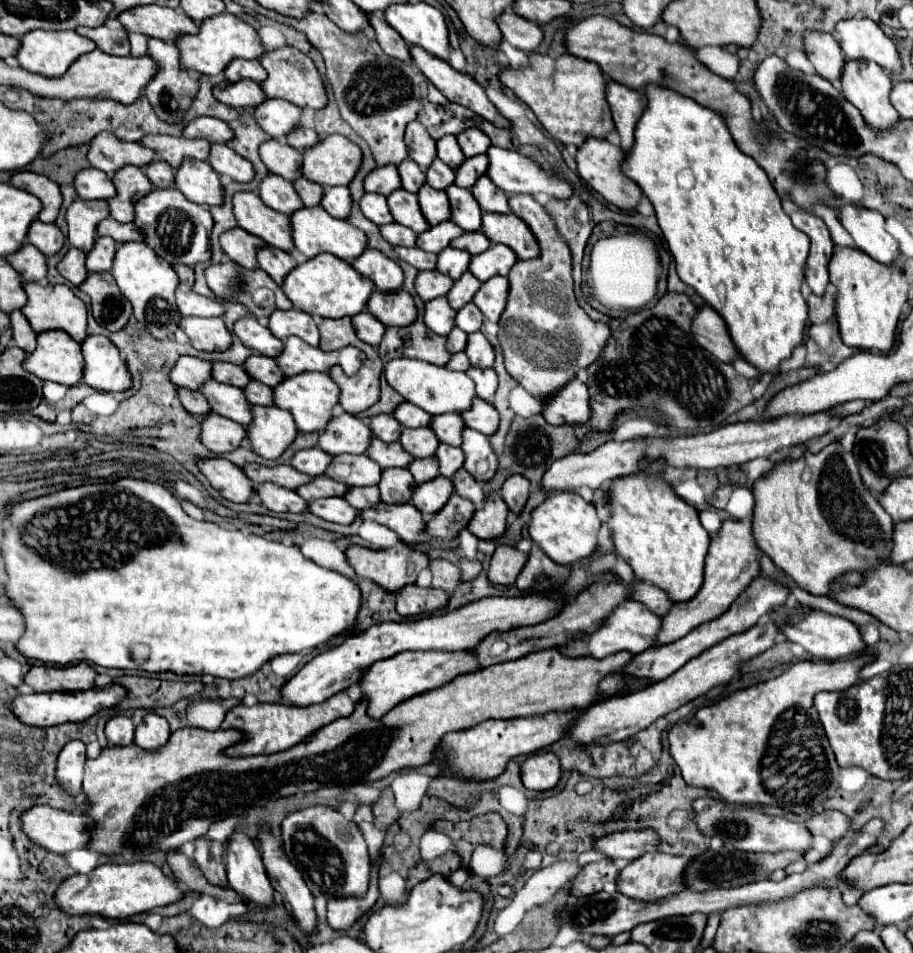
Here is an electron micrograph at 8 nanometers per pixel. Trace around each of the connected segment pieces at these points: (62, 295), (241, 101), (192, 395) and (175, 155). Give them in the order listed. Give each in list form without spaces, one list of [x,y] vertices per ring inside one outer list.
[[[24,283],[26,295],[28,295],[28,305],[22,307],[22,313],[30,321],[32,329],[36,333],[48,331],[48,329],[62,329],[66,331],[74,341],[82,343],[86,339],[86,305],[72,293],[70,287],[66,285],[50,285],[50,283]]]
[[[236,81],[234,85],[228,83],[226,87],[214,87],[214,97],[234,109],[256,107],[266,99],[256,81]]]
[[[176,387],[176,389],[178,389],[178,399],[186,407],[186,411],[190,411],[192,415],[198,415],[198,417],[204,417],[206,413],[210,413],[210,405],[202,397],[202,393],[190,391],[190,389],[180,389],[180,387]]]
[[[146,135],[142,141],[148,149],[154,149],[160,153],[160,157],[176,169],[182,159],[194,157],[200,161],[206,161],[210,143],[208,141],[198,141],[198,139],[186,139],[186,137],[172,137],[172,135]]]

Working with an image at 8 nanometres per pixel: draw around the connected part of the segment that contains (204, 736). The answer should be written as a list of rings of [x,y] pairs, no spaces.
[[[546,649],[546,651],[536,651],[536,653],[530,653],[522,659],[514,659],[514,661],[506,661],[506,663],[498,663],[498,665],[490,665],[486,669],[480,669],[480,671],[474,671],[474,673],[464,673],[464,675],[458,675],[456,679],[448,681],[446,685],[438,687],[438,689],[430,689],[426,693],[420,693],[416,697],[410,697],[402,703],[398,703],[394,709],[390,709],[382,719],[372,719],[366,715],[366,703],[358,703],[354,713],[350,717],[340,717],[336,721],[332,721],[330,725],[318,729],[314,735],[310,735],[306,741],[290,747],[288,751],[280,751],[280,753],[274,753],[274,755],[254,755],[254,757],[226,757],[222,755],[222,749],[228,747],[228,745],[234,745],[242,735],[238,731],[204,731],[204,729],[196,729],[196,727],[184,727],[184,729],[178,729],[170,735],[168,743],[162,747],[162,749],[156,749],[156,751],[146,751],[138,745],[126,745],[126,747],[106,747],[102,749],[102,753],[94,759],[86,759],[86,765],[84,765],[84,783],[82,783],[82,789],[84,789],[84,795],[86,795],[86,807],[76,807],[76,811],[82,811],[84,815],[88,815],[92,821],[94,821],[94,833],[90,833],[90,845],[88,849],[90,851],[96,851],[100,855],[120,855],[122,851],[130,851],[132,855],[148,855],[148,853],[156,853],[156,851],[162,851],[162,853],[172,853],[172,851],[178,851],[186,841],[196,841],[198,837],[204,837],[208,827],[220,819],[228,819],[228,817],[238,817],[242,815],[244,811],[252,809],[252,807],[262,807],[266,805],[268,801],[274,801],[274,799],[280,799],[280,797],[286,797],[286,795],[294,795],[298,791],[316,791],[316,789],[322,789],[322,787],[340,787],[340,789],[348,789],[352,785],[364,785],[364,783],[372,783],[376,779],[382,779],[386,775],[390,775],[392,771],[400,771],[400,769],[406,769],[406,767],[420,767],[420,765],[426,765],[428,761],[432,761],[434,757],[434,747],[438,745],[438,741],[442,739],[444,733],[450,733],[450,731],[458,731],[458,729],[470,729],[486,719],[514,719],[514,717],[538,717],[538,715],[546,715],[550,711],[572,711],[574,709],[586,709],[588,705],[592,703],[602,703],[606,701],[608,697],[602,697],[600,691],[598,691],[598,685],[600,681],[606,677],[606,675],[614,675],[618,671],[622,671],[630,661],[632,661],[632,653],[614,653],[614,655],[608,655],[604,659],[596,659],[596,657],[568,657],[564,655],[560,649]]]

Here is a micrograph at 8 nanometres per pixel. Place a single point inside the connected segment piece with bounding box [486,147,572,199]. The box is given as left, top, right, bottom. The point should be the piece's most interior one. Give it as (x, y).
(514, 173)

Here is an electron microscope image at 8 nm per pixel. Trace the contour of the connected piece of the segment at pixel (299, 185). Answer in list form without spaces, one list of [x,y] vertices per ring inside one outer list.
[[[306,177],[294,179],[292,185],[294,185],[296,193],[300,195],[300,199],[302,199],[302,203],[304,203],[306,207],[314,207],[314,205],[320,203],[320,197],[322,197],[322,193],[324,193],[322,185],[314,185],[312,181],[306,181]]]

